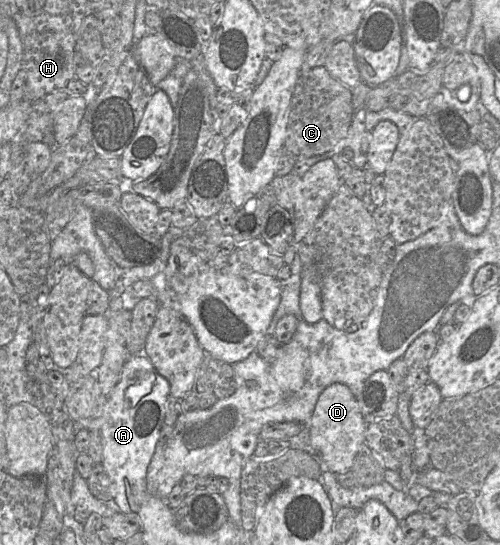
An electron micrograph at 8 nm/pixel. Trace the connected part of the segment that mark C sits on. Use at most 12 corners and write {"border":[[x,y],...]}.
{"border":[[324,66],[301,72],[284,148],[322,155],[346,136],[351,89]]}

